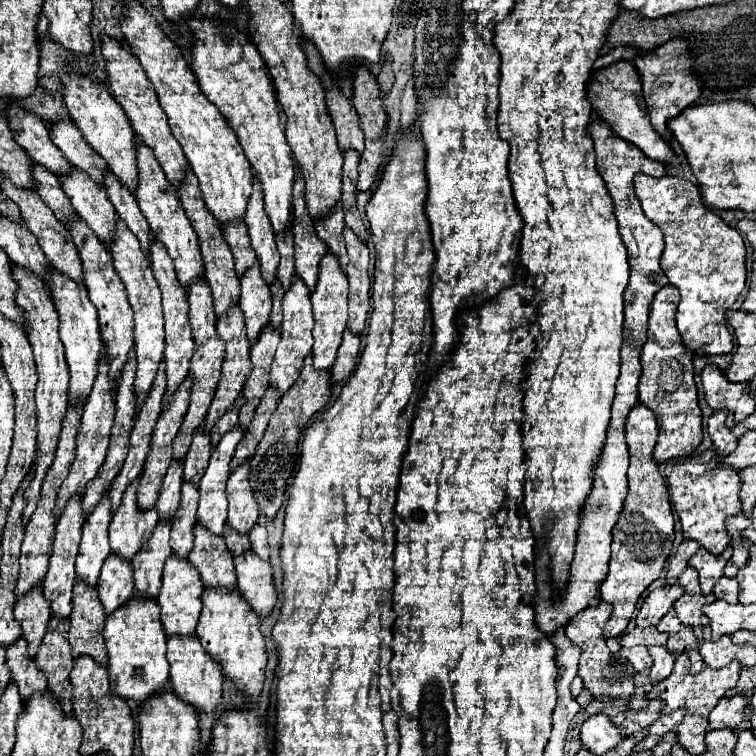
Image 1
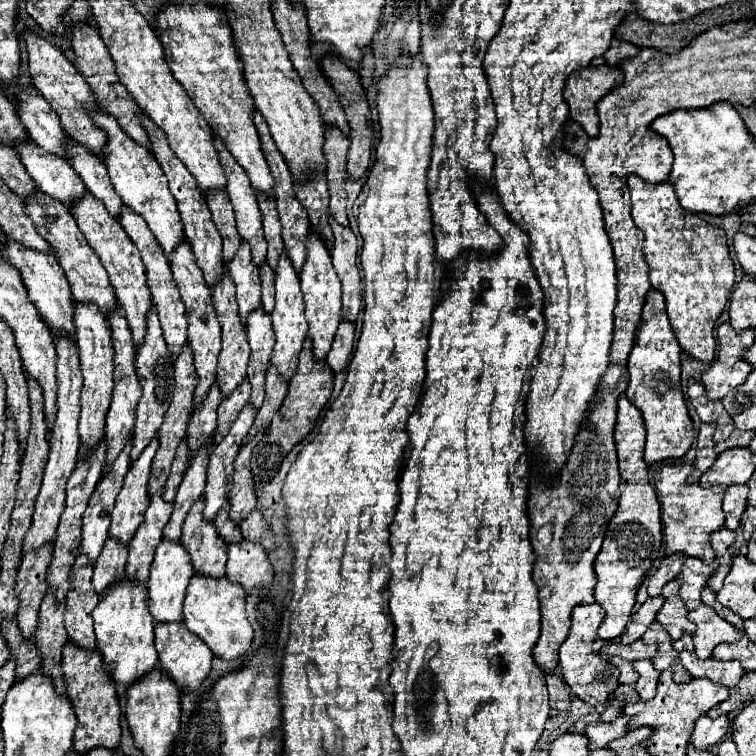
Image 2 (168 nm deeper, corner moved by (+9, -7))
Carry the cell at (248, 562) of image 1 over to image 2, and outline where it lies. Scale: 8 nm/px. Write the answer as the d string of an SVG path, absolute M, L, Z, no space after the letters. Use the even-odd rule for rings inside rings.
M242 540L228 546L226 576L230 582L240 584L246 594L254 594L266 586L272 586L274 570L260 544Z

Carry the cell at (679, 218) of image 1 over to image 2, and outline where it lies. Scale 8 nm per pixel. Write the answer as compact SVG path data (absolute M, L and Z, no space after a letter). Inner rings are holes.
M628 176L628 188L630 188L630 198L632 198L634 224L646 234L644 258L650 266L650 282L652 282L652 288L660 290L666 298L668 318L670 318L674 336L678 338L680 348L684 352L688 352L692 358L696 358L700 362L712 362L714 352L716 352L714 322L726 308L726 302L728 302L732 286L734 286L734 262L728 252L726 234L722 228L710 226L708 222L700 220L696 214L686 212L676 198L674 186L668 182L650 184L638 176Z

